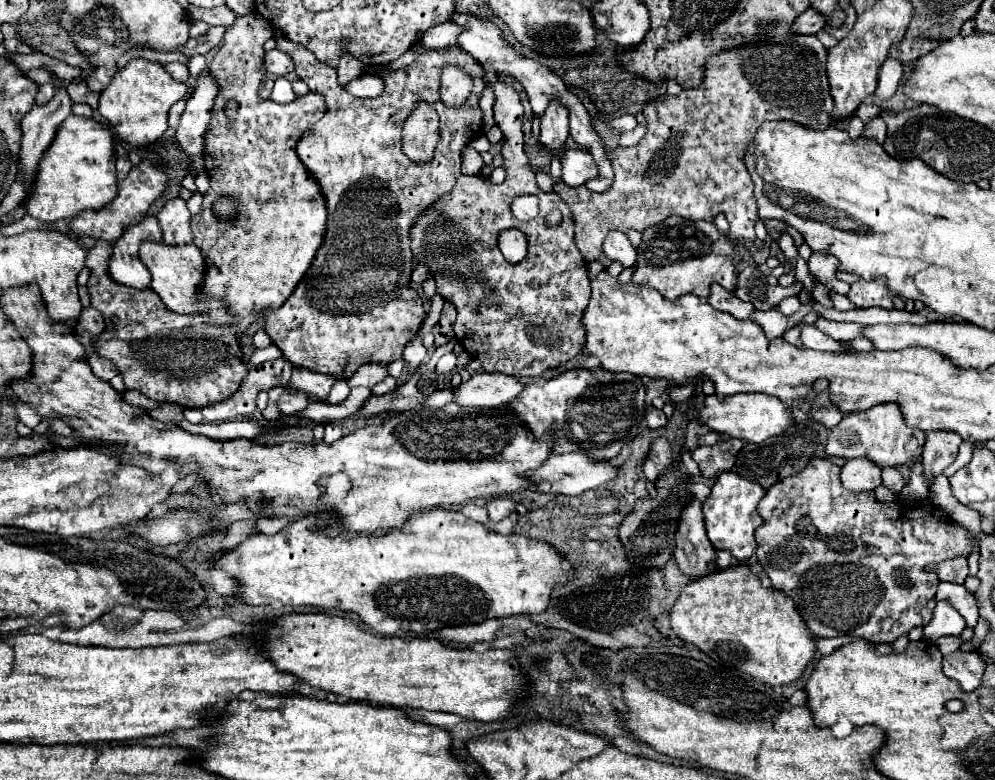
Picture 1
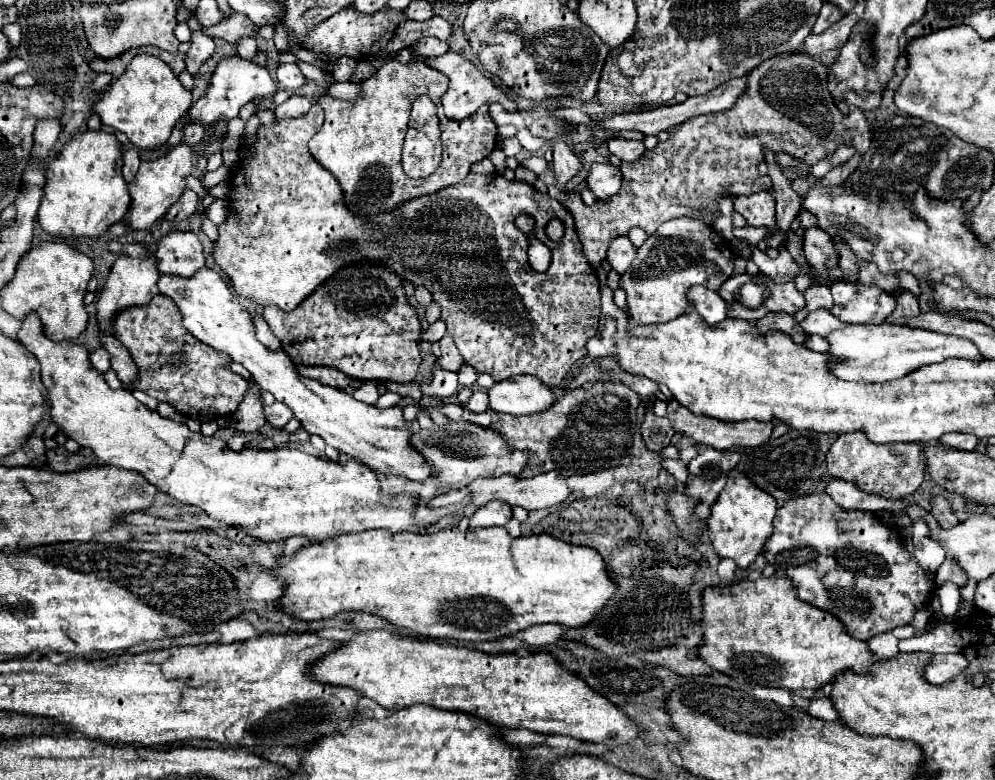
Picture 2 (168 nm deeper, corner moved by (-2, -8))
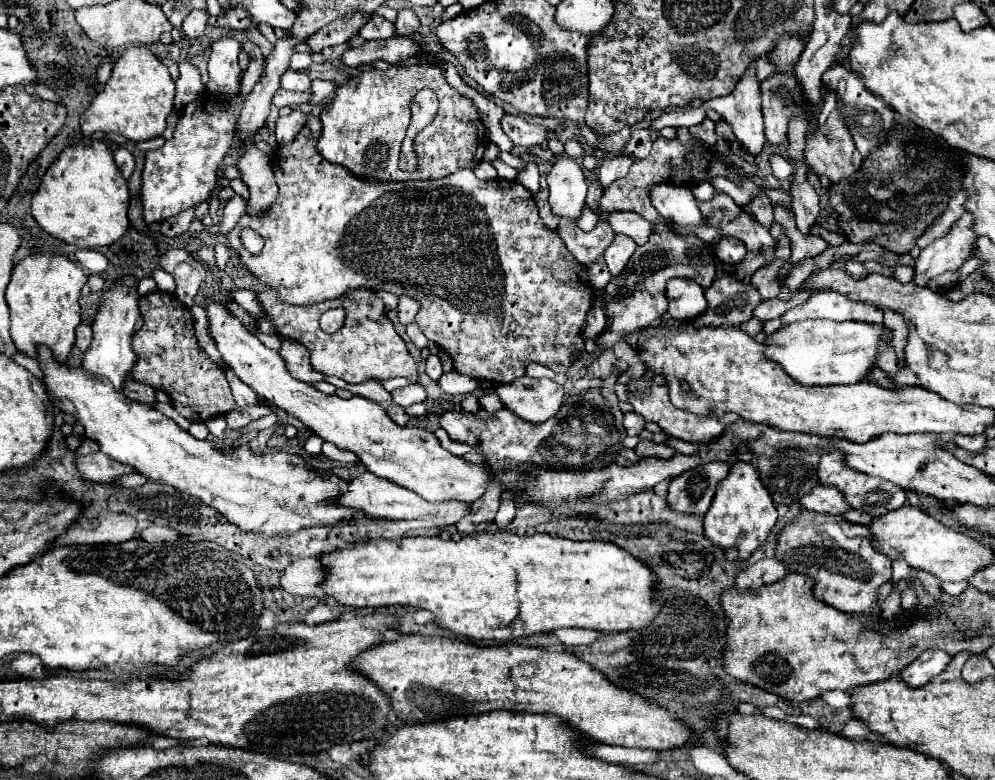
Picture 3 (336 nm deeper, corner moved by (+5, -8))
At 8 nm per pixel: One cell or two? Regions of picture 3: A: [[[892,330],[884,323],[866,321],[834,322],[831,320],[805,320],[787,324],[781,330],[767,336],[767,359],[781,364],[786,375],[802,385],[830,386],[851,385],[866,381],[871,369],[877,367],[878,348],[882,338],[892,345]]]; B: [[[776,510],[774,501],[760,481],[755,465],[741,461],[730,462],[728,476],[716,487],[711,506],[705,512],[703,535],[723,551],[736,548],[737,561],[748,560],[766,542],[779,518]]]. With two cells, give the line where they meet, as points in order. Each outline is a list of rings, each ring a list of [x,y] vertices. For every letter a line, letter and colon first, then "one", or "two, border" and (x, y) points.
A: one
B: one

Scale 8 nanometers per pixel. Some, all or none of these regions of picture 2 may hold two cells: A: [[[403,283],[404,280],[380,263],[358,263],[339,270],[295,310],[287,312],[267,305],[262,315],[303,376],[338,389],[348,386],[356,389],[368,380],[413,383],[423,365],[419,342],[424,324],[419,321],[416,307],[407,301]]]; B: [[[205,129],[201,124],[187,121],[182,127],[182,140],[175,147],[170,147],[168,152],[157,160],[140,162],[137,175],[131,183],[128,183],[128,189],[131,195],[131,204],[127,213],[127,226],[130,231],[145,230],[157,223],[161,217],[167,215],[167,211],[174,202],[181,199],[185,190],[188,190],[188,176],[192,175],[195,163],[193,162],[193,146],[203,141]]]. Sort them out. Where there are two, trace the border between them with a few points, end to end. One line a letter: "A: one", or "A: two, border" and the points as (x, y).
A: two, border (296, 365), (304, 363), (308, 365), (337, 367), (352, 378), (362, 381)
B: one

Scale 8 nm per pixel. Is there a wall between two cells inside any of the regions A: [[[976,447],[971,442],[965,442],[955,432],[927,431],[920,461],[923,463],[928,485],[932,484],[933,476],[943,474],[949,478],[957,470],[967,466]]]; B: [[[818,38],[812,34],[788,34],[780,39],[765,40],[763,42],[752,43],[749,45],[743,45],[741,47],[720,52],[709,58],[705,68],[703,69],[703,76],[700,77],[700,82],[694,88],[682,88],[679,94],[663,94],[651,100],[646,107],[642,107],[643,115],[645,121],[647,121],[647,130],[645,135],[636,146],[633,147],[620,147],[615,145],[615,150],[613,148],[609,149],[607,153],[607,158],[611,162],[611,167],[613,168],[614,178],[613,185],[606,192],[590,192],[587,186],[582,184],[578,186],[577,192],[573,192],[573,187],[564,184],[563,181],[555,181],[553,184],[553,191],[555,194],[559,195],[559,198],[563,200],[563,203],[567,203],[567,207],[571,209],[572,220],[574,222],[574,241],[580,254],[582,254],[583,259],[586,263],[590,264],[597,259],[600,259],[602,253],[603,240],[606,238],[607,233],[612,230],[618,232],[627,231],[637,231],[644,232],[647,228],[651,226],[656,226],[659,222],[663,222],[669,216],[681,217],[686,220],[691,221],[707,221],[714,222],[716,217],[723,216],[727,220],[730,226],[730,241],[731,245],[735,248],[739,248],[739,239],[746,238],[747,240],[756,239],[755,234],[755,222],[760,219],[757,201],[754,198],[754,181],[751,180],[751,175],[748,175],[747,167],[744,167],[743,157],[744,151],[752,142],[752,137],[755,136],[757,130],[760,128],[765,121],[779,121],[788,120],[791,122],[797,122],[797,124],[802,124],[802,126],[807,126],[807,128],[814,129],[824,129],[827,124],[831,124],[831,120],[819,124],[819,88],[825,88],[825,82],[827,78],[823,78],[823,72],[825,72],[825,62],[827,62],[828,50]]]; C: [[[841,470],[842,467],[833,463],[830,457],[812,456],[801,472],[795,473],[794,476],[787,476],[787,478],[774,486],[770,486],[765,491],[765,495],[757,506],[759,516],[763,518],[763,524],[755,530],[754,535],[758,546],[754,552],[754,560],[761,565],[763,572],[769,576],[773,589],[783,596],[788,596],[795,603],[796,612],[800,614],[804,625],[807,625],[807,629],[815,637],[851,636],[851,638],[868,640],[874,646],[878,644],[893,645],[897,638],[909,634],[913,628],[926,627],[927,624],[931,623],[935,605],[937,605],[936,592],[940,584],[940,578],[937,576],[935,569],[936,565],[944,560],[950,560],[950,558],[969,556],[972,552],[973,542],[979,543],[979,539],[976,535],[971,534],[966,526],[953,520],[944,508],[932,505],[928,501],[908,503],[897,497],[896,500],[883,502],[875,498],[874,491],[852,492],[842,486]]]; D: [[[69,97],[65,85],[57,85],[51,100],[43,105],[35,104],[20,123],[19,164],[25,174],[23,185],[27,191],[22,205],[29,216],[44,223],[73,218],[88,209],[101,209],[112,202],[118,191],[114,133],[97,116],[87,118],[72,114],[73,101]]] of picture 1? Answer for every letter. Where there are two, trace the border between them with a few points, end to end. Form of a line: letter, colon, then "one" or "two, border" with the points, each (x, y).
A: two, border (963, 440), (958, 445), (956, 457), (942, 473)
B: one
C: one
D: two, border (71, 115), (58, 126), (50, 143), (42, 152), (27, 192)

